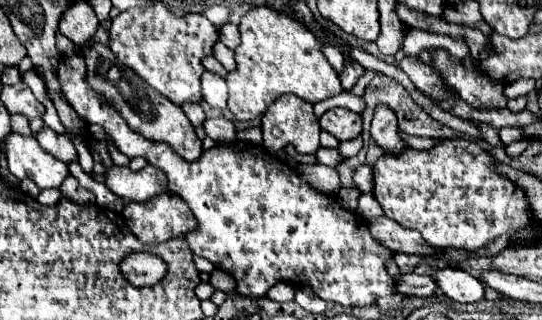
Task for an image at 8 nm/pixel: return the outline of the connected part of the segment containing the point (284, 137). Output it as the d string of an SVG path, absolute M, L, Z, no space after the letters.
M282 95L264 113L262 135L264 135L262 145L272 153L278 153L288 143L294 145L298 153L316 153L320 147L320 141L318 141L320 125L312 113L312 103L304 103L304 99L296 99L296 95Z

